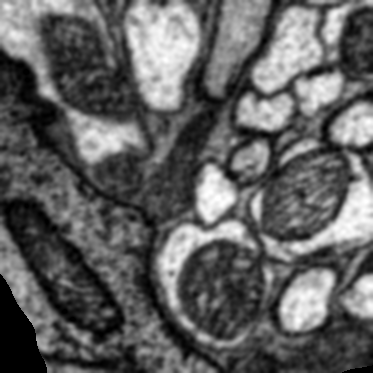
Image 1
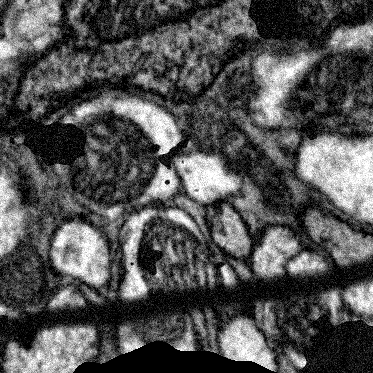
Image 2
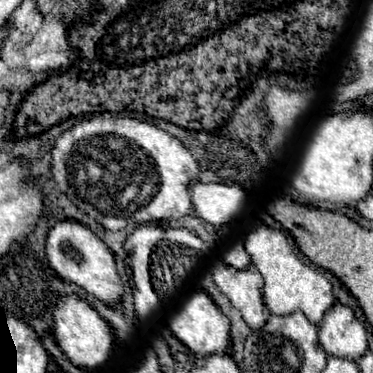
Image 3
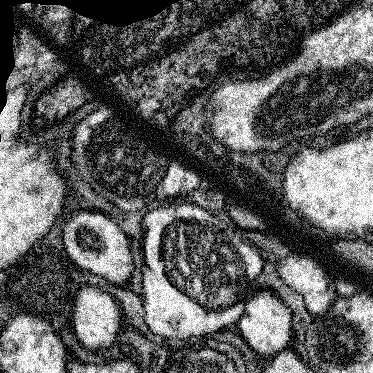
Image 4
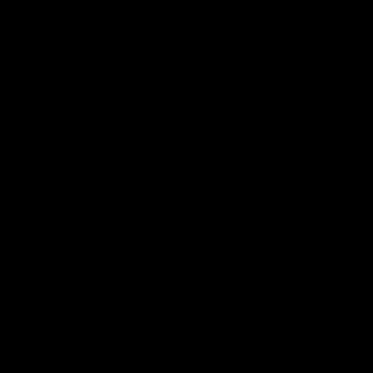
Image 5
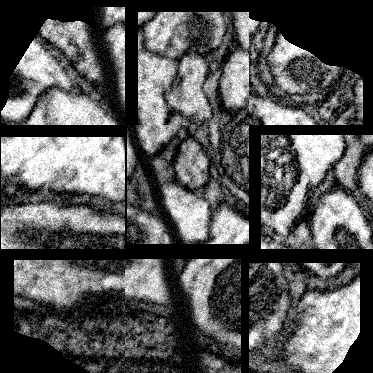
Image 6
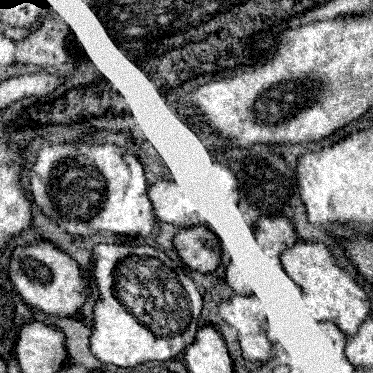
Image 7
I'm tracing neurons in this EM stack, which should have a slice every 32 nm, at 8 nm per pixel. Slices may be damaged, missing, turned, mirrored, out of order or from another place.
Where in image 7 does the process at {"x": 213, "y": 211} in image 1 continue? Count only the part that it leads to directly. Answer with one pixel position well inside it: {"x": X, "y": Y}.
{"x": 180, "y": 203}

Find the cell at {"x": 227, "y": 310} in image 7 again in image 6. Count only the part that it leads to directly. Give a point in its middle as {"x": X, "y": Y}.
{"x": 187, "y": 97}

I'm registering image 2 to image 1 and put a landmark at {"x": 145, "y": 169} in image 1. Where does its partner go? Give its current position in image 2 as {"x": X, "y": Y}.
{"x": 241, "y": 111}

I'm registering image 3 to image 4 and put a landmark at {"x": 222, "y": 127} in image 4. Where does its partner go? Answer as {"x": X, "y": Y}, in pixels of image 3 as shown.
{"x": 269, "y": 141}

